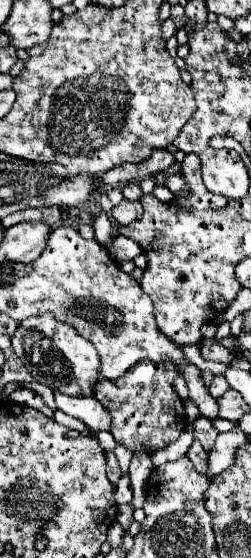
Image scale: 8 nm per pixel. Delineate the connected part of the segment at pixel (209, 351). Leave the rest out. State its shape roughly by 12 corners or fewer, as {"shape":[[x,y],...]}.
{"shape":[[214,339],[200,341],[200,355],[206,361],[230,363],[234,353]]}

